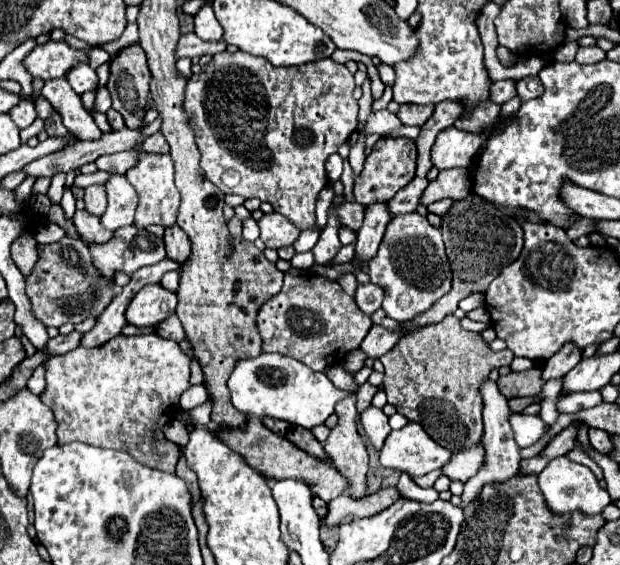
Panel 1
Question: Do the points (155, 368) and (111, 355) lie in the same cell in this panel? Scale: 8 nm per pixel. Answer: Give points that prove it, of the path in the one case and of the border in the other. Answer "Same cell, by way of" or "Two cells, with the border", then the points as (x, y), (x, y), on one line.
Same cell, by way of (144, 371)

